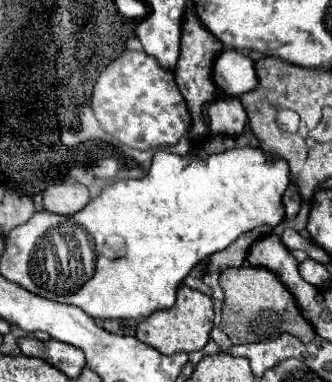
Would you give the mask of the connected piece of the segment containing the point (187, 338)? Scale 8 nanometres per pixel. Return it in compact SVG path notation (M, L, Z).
M180 286L178 300L172 308L160 310L152 314L152 318L146 318L136 328L136 338L146 342L148 346L160 350L162 354L174 354L174 352L196 352L202 350L210 338L210 330L214 324L214 308L212 298L200 290L192 290L188 286Z

